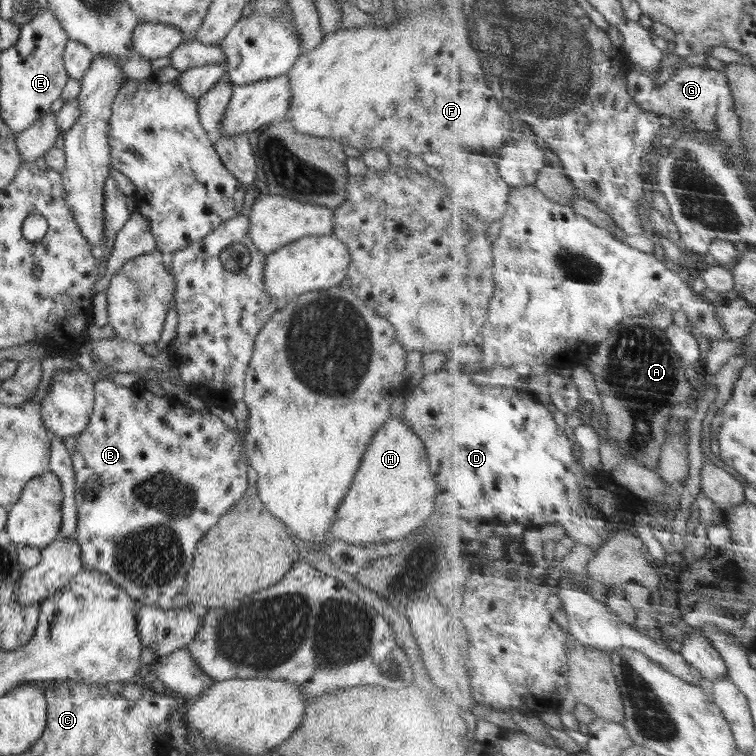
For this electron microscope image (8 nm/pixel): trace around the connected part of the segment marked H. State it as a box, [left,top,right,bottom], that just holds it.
[329,416,436,546]

